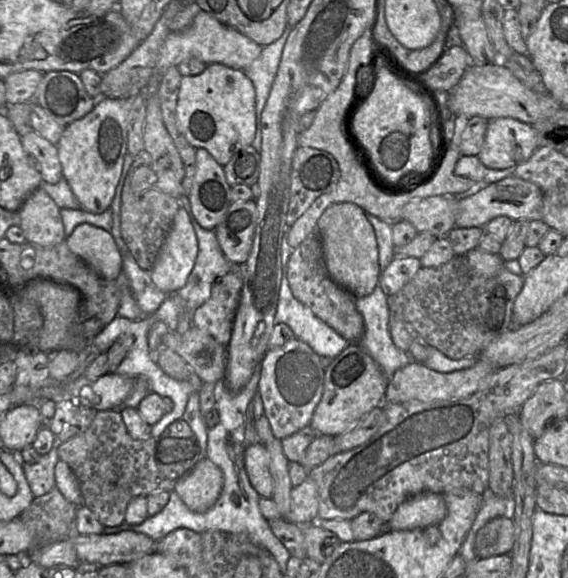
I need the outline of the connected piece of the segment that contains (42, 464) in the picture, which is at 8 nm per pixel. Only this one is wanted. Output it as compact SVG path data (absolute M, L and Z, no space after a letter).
M56 441L52 449L47 454L41 456L37 463L21 462L34 498L43 496L56 487L54 468L59 461L58 446L59 442Z

